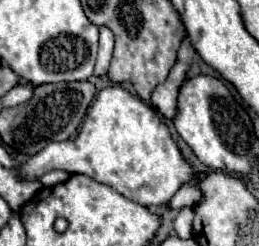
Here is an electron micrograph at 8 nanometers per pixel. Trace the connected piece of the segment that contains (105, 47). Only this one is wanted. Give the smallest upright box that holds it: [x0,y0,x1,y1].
[94,26,114,76]

